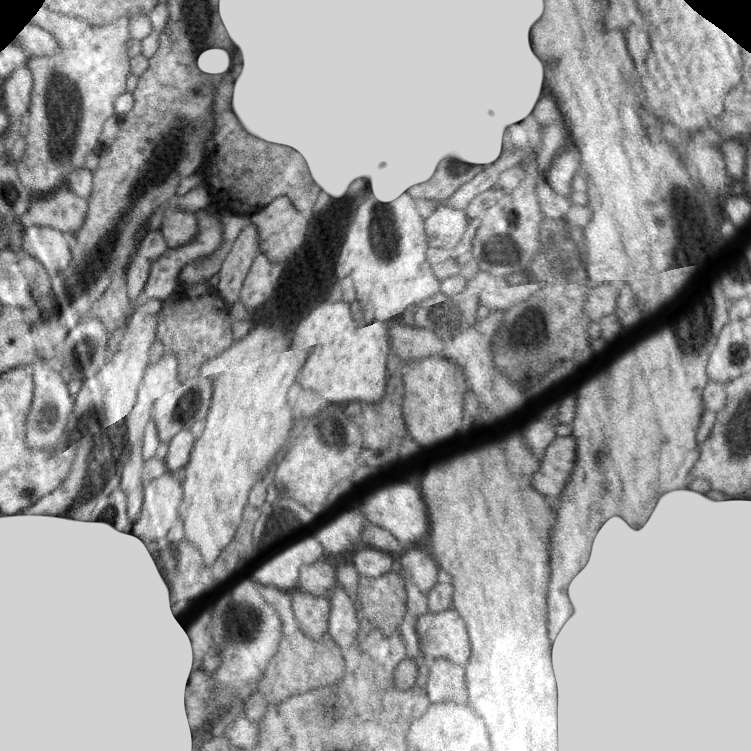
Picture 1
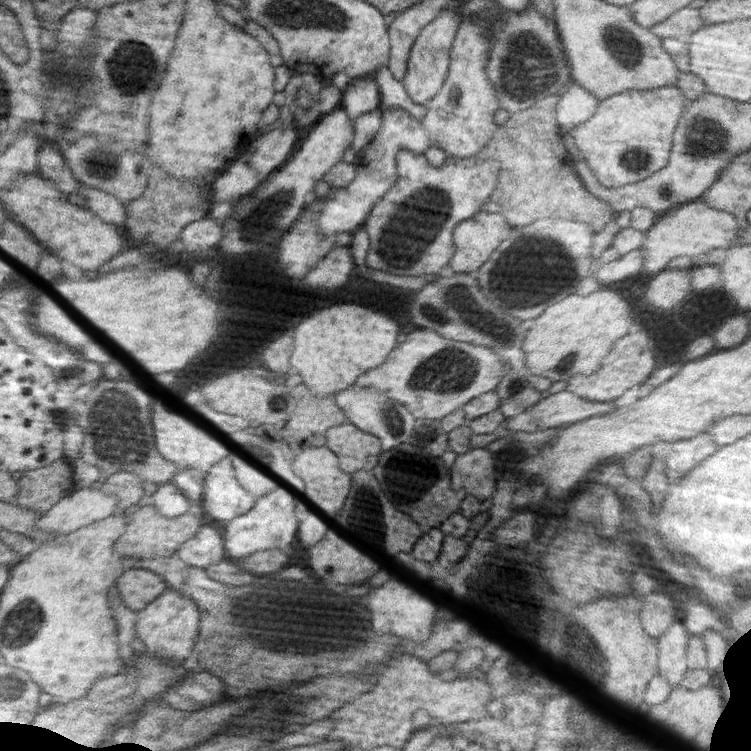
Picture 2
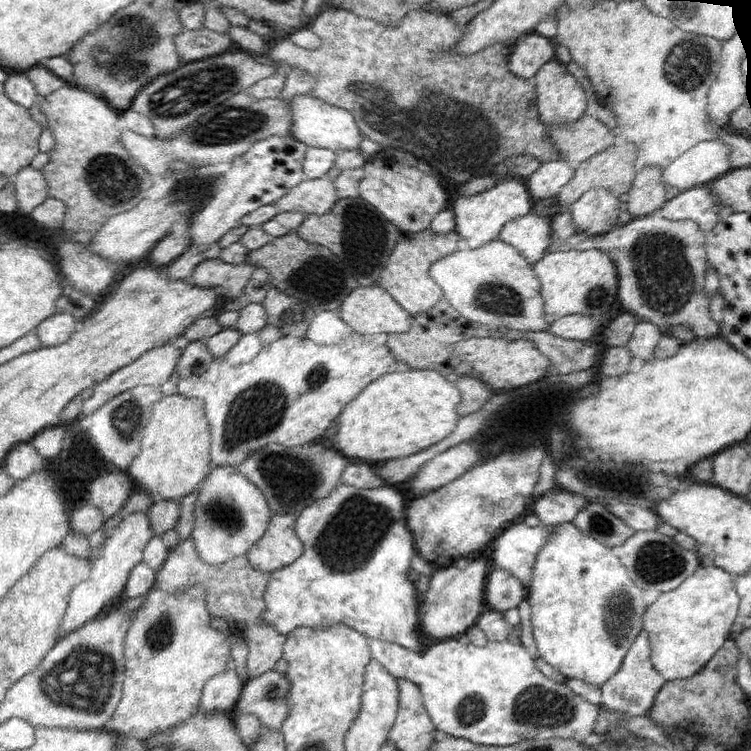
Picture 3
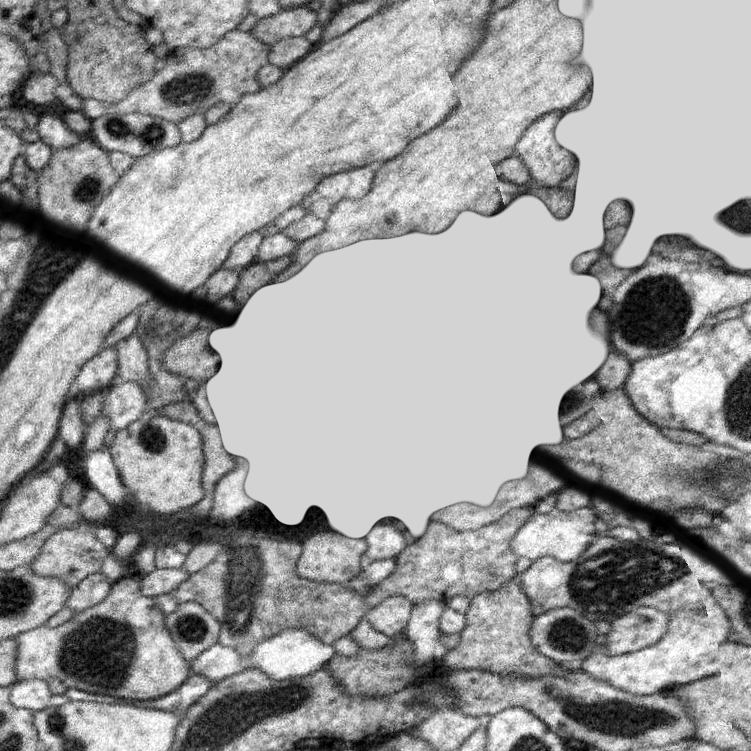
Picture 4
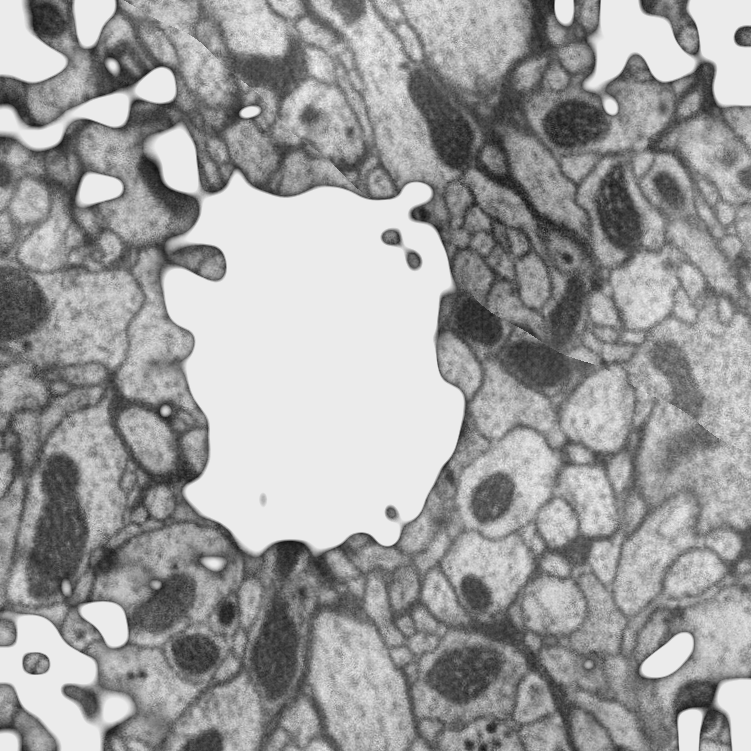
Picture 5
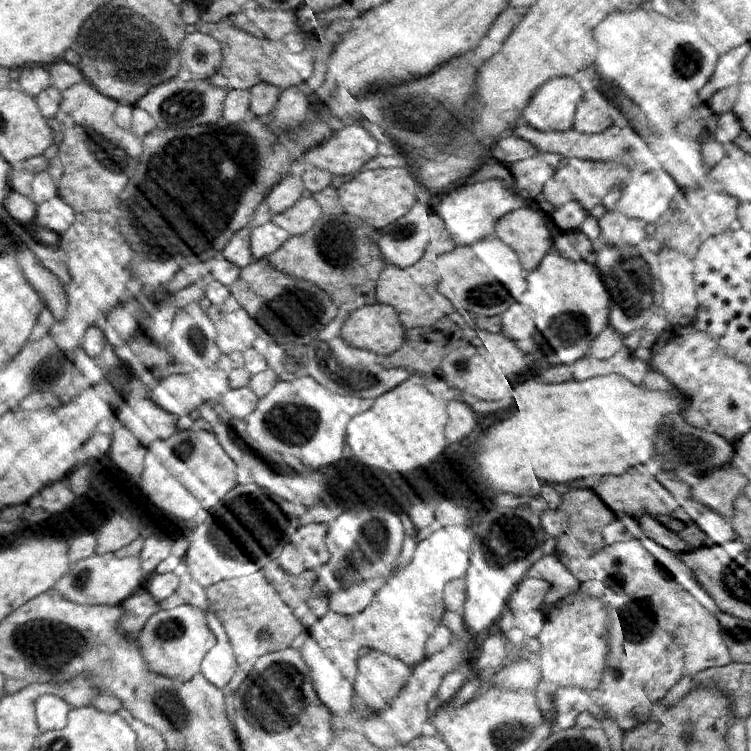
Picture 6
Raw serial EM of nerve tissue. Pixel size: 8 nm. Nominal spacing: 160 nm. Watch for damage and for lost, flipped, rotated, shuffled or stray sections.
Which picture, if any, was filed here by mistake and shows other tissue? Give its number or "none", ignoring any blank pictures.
none

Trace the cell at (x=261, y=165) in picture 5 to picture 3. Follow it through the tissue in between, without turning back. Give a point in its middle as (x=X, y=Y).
(x=111, y=573)

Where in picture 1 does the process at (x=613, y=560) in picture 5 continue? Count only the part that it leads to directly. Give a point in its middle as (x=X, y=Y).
(x=416, y=563)

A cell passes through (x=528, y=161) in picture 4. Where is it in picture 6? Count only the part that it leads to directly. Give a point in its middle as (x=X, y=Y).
(x=553, y=106)

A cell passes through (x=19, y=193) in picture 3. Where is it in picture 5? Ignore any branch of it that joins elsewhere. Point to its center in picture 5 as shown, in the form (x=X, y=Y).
(x=577, y=57)

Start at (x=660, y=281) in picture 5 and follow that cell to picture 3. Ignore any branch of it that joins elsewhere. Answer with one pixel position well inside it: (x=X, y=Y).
(x=403, y=91)

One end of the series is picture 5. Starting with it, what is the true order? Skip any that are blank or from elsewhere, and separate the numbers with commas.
5, 3, 2, 6, 1, 4

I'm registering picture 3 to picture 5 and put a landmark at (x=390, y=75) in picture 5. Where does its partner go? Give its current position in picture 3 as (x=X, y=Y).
(x=77, y=351)

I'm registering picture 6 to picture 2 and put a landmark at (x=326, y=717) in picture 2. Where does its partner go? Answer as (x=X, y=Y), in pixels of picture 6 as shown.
(x=387, y=16)

